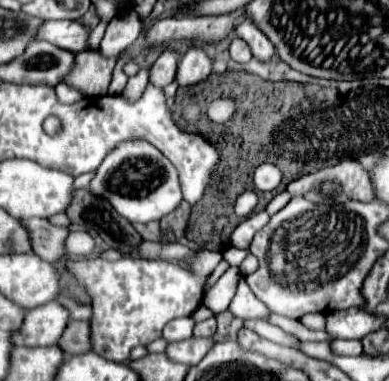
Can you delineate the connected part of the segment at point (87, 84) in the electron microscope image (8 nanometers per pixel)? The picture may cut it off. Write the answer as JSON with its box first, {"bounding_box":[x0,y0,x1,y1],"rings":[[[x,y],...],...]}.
{"bounding_box":[61,51,115,97],"rings":[[[99,51],[75,53],[73,69],[61,79],[61,83],[77,89],[85,97],[103,97],[111,81],[115,59],[105,59]]]}

